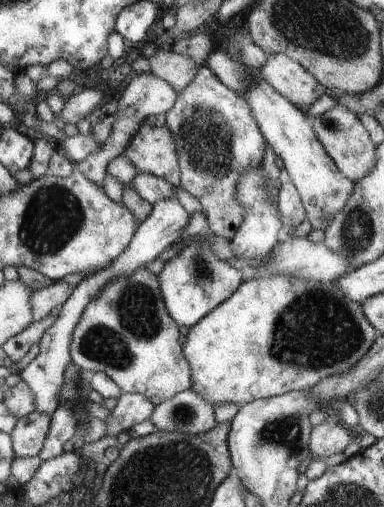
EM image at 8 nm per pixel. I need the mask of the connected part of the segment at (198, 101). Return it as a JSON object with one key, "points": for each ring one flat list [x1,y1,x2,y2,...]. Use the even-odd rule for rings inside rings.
{"points":[[206,67,200,68,195,78,180,93,174,107,166,114,166,124,176,142,180,185,179,188,189,192,202,205,206,215,209,232,219,238,231,240,246,218,246,207,239,200,243,175,249,169,261,167,266,152,266,142,262,137,260,126,252,115,252,106,236,93,225,86,216,74]]}

